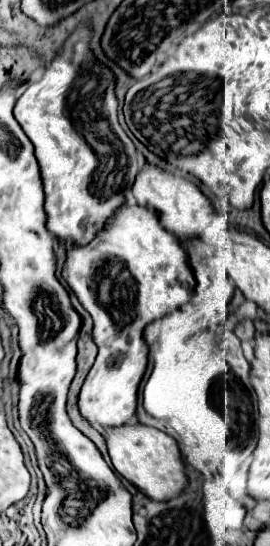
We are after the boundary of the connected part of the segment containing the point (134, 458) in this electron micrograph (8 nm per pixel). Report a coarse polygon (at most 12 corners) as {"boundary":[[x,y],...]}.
{"boundary":[[135,422],[107,428],[115,470],[147,498],[187,486],[177,442]]}

